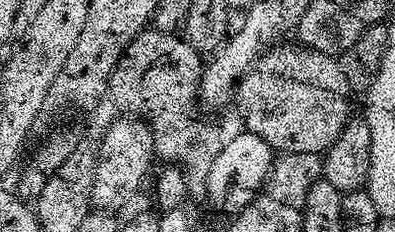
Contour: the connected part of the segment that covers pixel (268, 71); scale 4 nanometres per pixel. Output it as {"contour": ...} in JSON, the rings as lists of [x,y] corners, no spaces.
{"contour":[[[284,43],[270,46],[237,84],[237,111],[245,122],[244,130],[263,137],[274,152],[321,155],[343,133],[351,118],[351,88],[334,56]]]}

